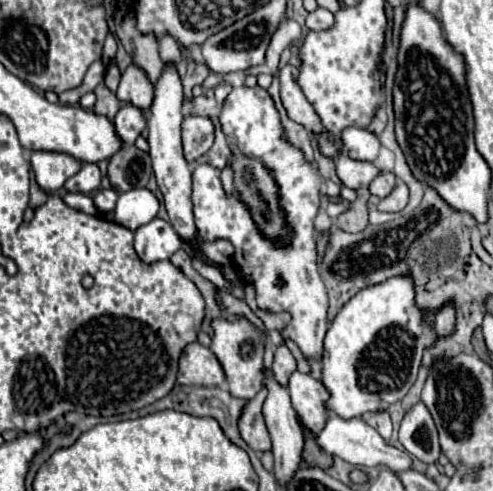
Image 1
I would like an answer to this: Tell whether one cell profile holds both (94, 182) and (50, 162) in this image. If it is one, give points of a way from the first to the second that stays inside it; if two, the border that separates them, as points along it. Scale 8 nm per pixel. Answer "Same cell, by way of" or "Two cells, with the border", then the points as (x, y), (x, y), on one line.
Two cells, with the border (63, 191), (64, 183), (70, 177), (73, 177), (76, 173), (78, 173), (78, 171), (82, 168), (83, 163)

